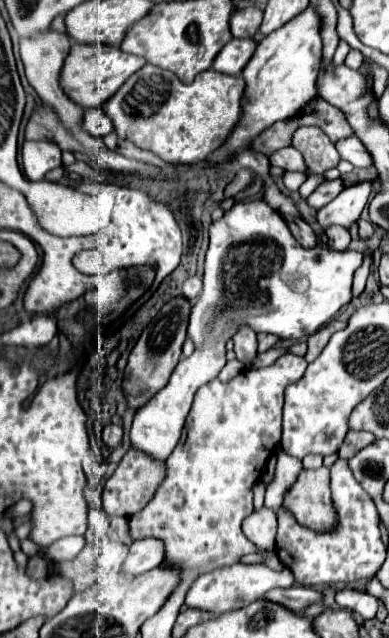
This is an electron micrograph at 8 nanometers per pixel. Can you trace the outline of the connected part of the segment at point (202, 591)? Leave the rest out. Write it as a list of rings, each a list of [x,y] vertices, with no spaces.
[[[232,564],[232,566],[224,566],[218,568],[214,572],[208,572],[204,576],[200,576],[188,590],[186,594],[186,606],[188,608],[200,608],[200,610],[208,610],[214,614],[224,614],[224,612],[232,612],[236,608],[248,606],[254,600],[262,598],[268,590],[272,588],[288,588],[294,584],[294,576],[290,570],[270,570],[262,564]]]

